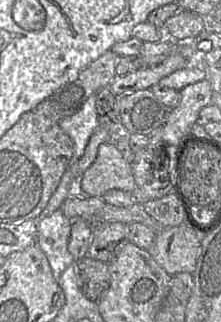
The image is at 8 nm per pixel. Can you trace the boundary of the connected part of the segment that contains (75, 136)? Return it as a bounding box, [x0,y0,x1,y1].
[58,95,98,162]

